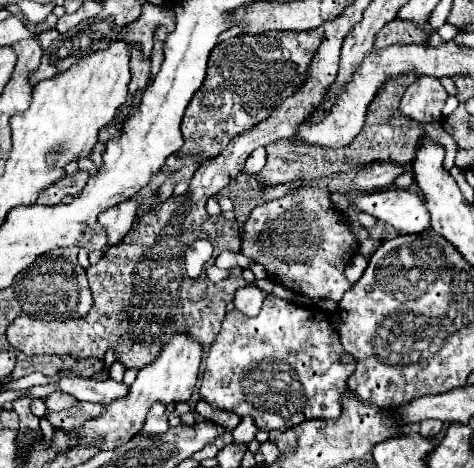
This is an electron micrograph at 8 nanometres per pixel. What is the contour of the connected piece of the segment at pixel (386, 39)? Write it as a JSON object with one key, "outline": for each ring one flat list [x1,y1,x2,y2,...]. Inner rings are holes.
{"outline":[[399,18,391,20,383,26,383,30,375,38,375,50,383,50,395,44,421,44,431,32,431,26,427,26,427,32,419,32,413,24,403,24]]}

